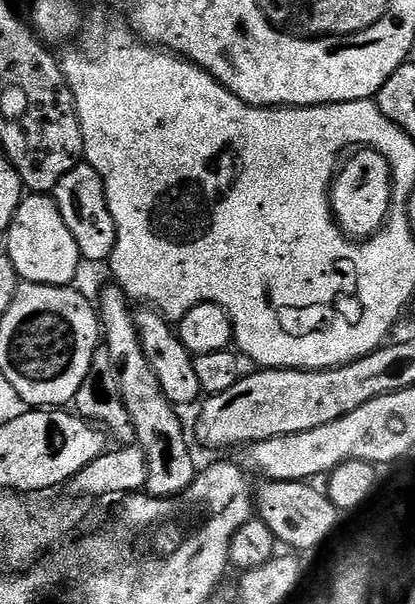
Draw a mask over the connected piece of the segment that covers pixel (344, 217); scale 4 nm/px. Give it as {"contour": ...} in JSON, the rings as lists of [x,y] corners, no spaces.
{"contour":[[[360,148],[352,152],[338,166],[335,180],[331,183],[330,195],[331,212],[335,214],[335,221],[339,224],[339,228],[352,239],[372,237],[377,230],[383,228],[391,206],[389,163],[381,154],[372,149]]]}

